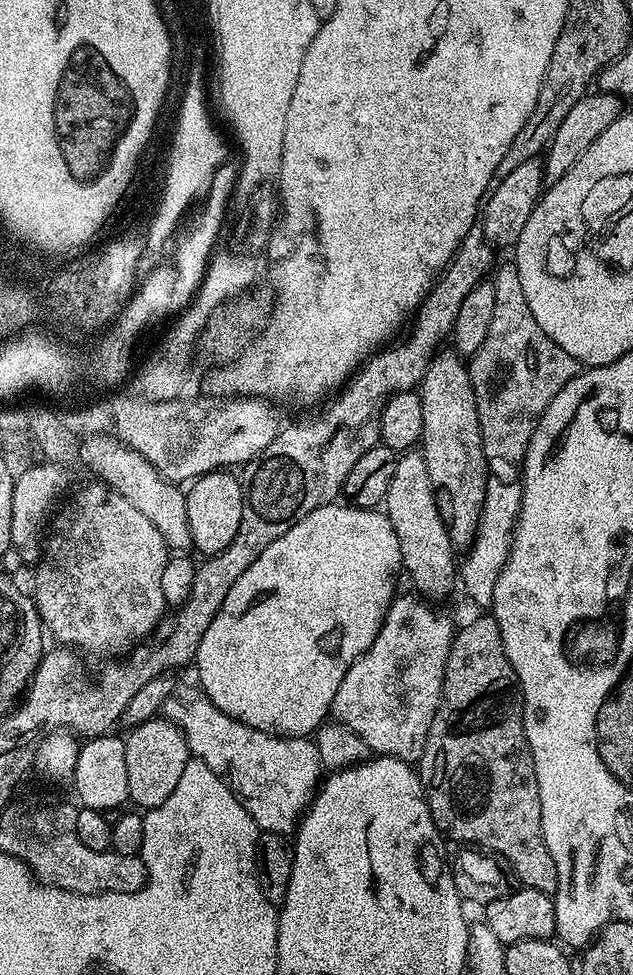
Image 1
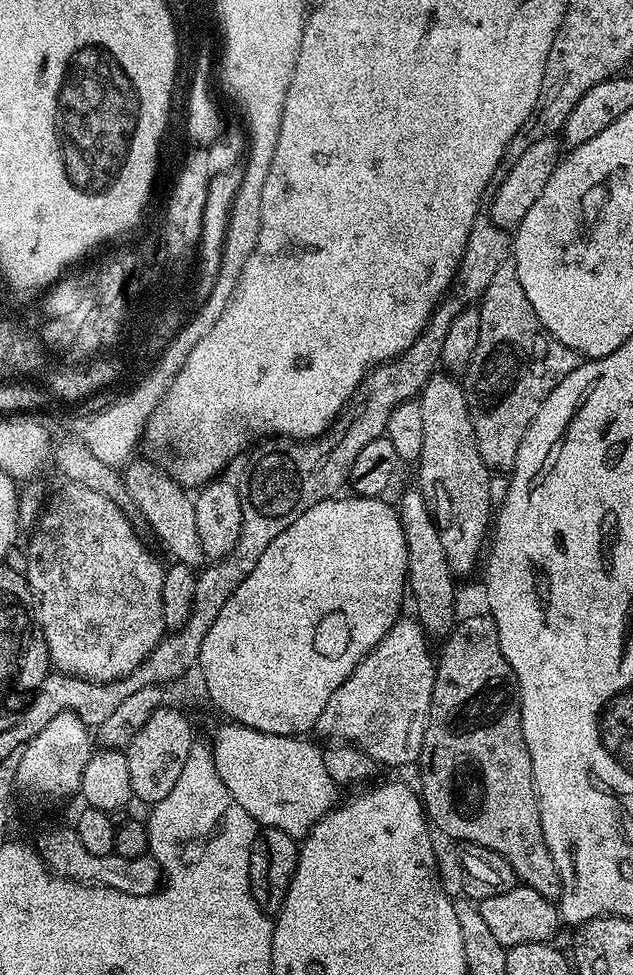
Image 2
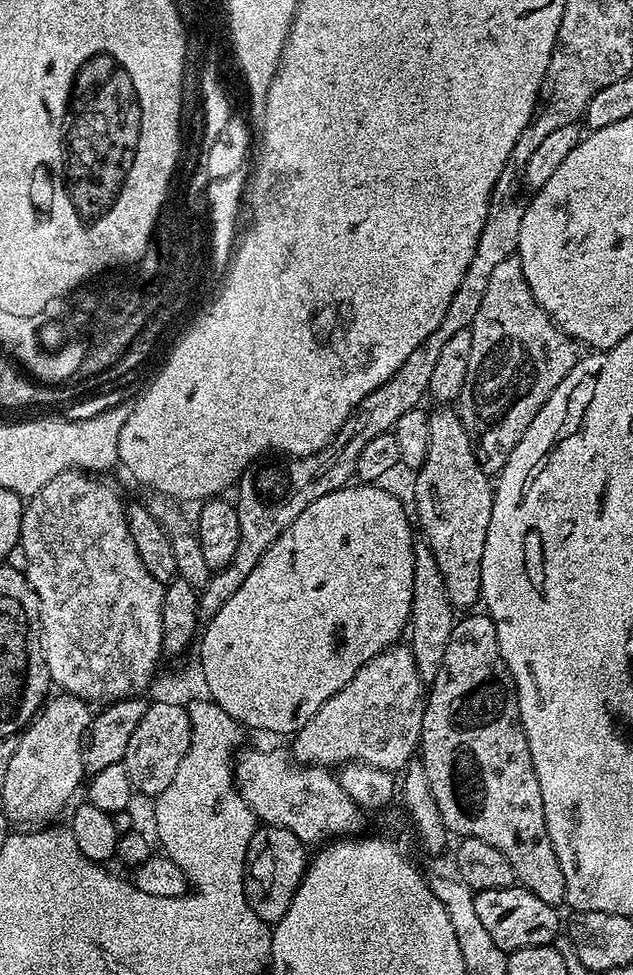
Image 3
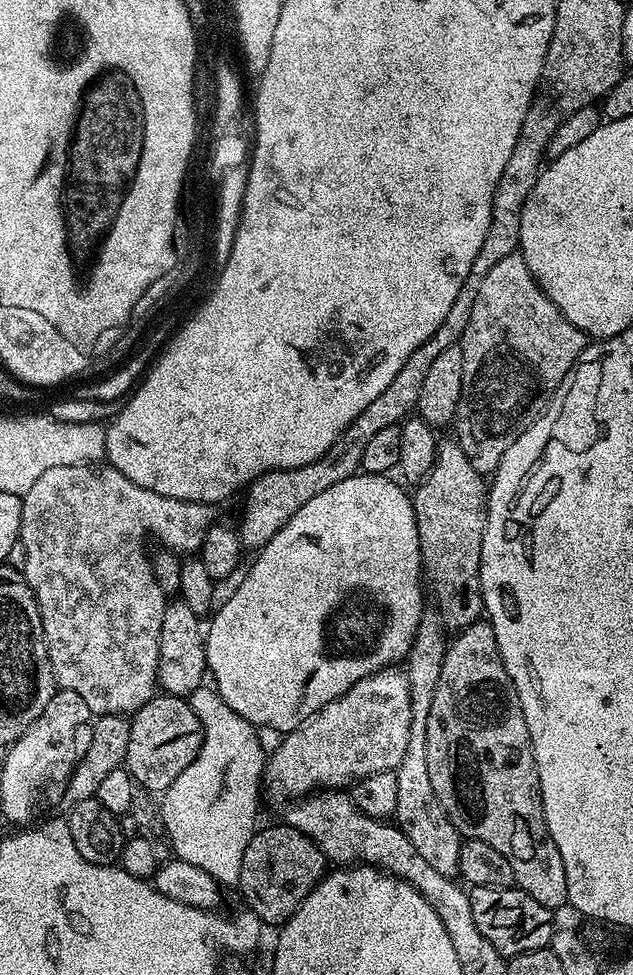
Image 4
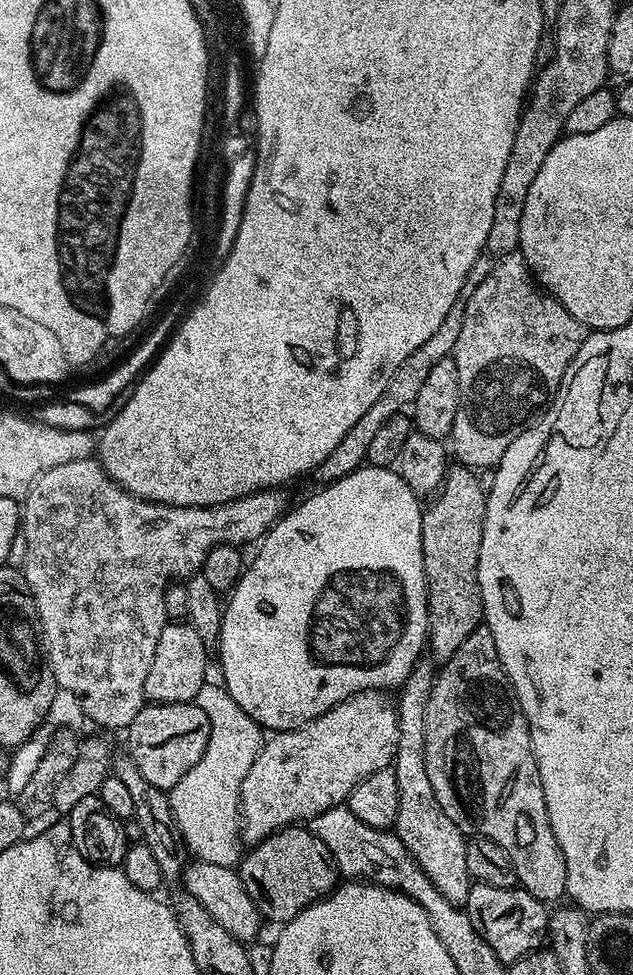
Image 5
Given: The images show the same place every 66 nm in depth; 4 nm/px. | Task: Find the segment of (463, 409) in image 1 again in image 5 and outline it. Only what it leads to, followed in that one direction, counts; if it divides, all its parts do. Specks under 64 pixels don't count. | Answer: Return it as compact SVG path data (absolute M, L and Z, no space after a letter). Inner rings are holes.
M463 466L449 467L448 473L444 475L444 480L440 484L439 492L435 493L427 501L426 507L423 509L422 562L424 563L424 577L428 583L428 639L426 641L426 648L429 653L432 651L430 653L431 659L440 666L443 666L450 658L454 658L458 646L462 646L462 642L466 642L466 638L470 638L470 634L474 634L474 630L481 627L484 619L484 603L482 602L480 587L478 586L478 554L482 550L482 530L484 529L484 519L486 518L486 506L488 502L486 499L485 485L480 485L480 480L476 476L479 475L473 469Z

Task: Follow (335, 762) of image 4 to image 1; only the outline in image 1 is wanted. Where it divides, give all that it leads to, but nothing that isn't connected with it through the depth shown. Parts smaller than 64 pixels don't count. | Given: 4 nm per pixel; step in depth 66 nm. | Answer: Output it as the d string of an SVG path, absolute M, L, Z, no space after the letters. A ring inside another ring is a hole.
M400 594L393 599L374 642L354 661L342 678L338 694L334 694L331 715L335 723L344 724L354 730L358 738L367 740L369 753L416 762L424 753L428 731L440 705L446 658L450 658L454 627L452 628L451 618L436 609L439 607L433 606L419 594L411 595Z

